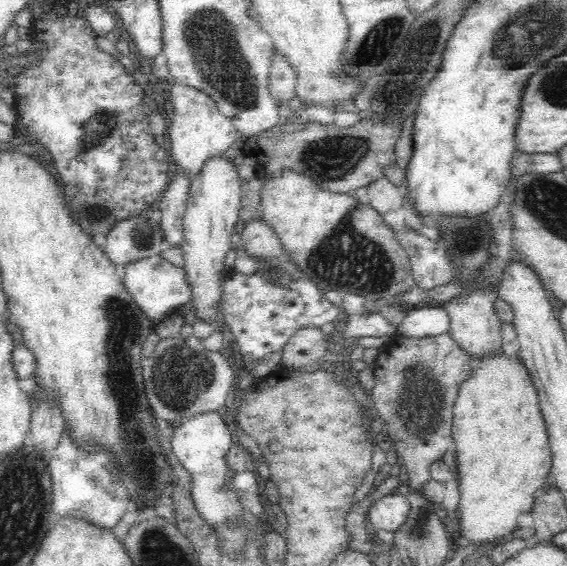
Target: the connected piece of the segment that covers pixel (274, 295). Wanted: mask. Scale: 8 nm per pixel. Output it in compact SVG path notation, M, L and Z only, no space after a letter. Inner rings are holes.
M229 271L224 280L224 296L220 309L222 318L235 336L234 345L245 358L259 363L273 352L279 352L289 340L302 328L317 327L337 323L337 306L329 303L315 288L309 284L312 280L297 280L291 284L291 290L281 290L269 274L245 276Z

